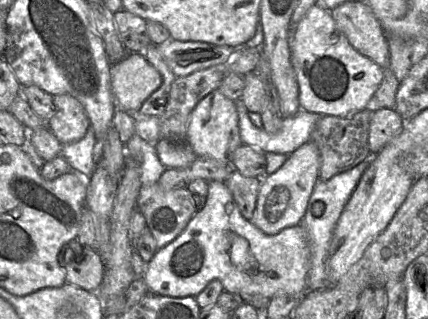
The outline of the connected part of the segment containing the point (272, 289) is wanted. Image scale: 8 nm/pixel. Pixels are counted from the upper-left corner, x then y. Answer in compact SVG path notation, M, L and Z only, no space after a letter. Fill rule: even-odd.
M207 181L208 194L205 206L196 211L185 229L169 244L158 249L146 266L142 277L149 293L168 297L196 297L210 282L221 282L225 292L242 297L262 295L272 299L279 295L289 295L301 300L308 292L310 269L310 247L301 224L288 227L275 235L267 235L245 220L237 204L223 181Z

